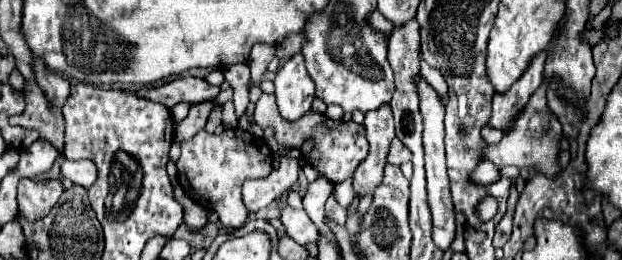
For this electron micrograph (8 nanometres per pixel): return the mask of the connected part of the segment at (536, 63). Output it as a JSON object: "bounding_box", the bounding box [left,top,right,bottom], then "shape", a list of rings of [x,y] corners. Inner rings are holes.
{"bounding_box":[488,53,544,131],"shape":[[[538,53],[532,59],[532,65],[526,69],[524,77],[512,85],[512,89],[504,97],[494,95],[494,107],[492,107],[492,117],[488,121],[490,127],[506,131],[512,123],[512,119],[526,107],[528,99],[534,95],[534,91],[542,83],[542,71],[544,71],[544,53]]]}

